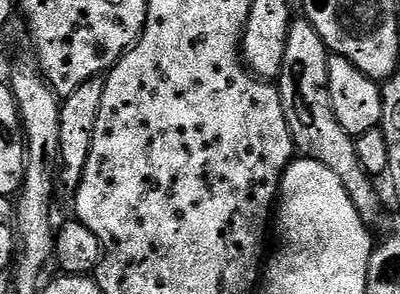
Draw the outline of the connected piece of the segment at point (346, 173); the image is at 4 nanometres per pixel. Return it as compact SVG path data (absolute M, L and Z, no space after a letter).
M304 16L289 23L287 32L287 52L283 56L283 68L279 79L279 89L283 100L283 116L287 116L287 128L293 137L294 147L304 157L319 160L347 188L347 196L351 196L351 204L364 218L366 223L373 224L377 218L377 209L381 206L381 198L373 187L374 179L359 164L359 154L354 135L345 131L343 124L335 120L335 112L331 108L329 81L327 80L327 64L331 55L323 44L319 32Z

